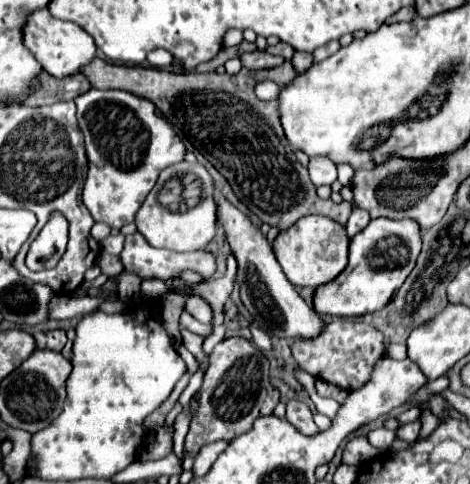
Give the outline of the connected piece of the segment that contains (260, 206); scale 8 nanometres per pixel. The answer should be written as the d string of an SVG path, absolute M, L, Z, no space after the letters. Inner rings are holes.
M94 59L88 63L84 69L84 75L96 89L124 89L128 93L136 93L138 97L148 97L162 115L184 133L198 149L200 153L228 179L232 185L236 197L254 213L260 217L262 223L268 223L270 227L278 227L280 231L288 229L294 225L300 217L306 215L324 215L334 219L340 225L346 225L350 213L352 213L352 203L342 201L334 203L332 199L320 199L316 193L316 185L312 185L306 167L296 159L292 145L288 143L282 123L280 123L280 113L278 113L278 101L260 101L254 93L256 83L270 79L278 85L288 85L294 81L296 71L290 61L286 65L280 65L276 69L266 69L266 71L250 71L242 69L238 75L218 75L218 73L172 73L172 71L158 71L158 69L144 69L144 67L124 67L124 65L110 65L102 59Z

